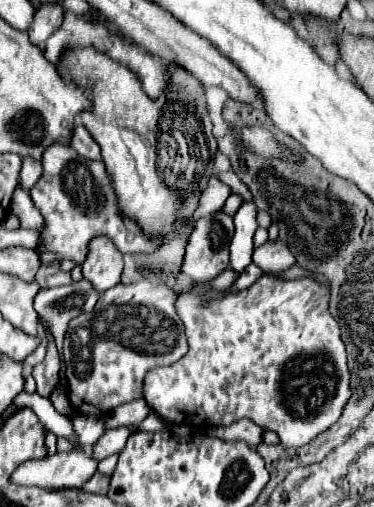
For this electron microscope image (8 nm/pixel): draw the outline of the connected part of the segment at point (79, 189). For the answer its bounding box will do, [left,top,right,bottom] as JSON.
[30,143,158,265]

